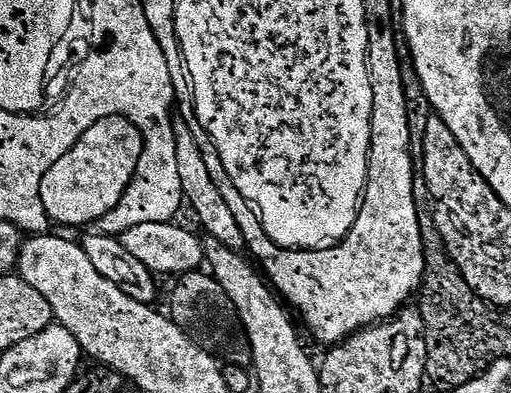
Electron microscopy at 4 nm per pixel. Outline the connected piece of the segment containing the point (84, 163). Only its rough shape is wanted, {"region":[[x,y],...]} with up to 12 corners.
{"region":[[120,115],[91,125],[43,181],[46,216],[112,216],[146,144]]}

